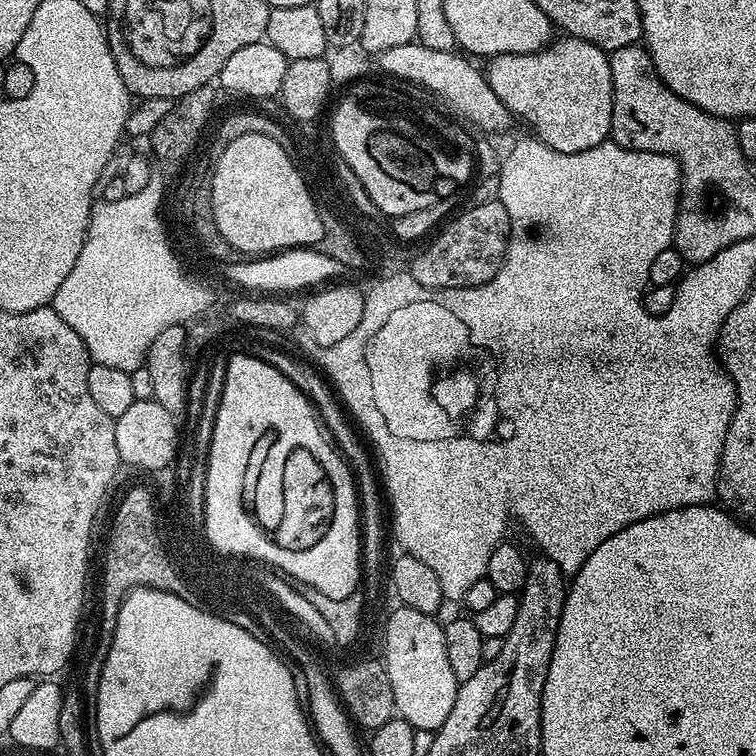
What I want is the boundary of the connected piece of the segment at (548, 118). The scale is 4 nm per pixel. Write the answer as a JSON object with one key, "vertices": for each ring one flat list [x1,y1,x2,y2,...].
{"vertices":[[561,35,545,48,526,54,502,54,487,61,486,75,490,90,498,94,513,117,525,120,533,128,535,139,562,154,590,150,605,143,612,131,612,79,610,78,609,53,577,36]]}

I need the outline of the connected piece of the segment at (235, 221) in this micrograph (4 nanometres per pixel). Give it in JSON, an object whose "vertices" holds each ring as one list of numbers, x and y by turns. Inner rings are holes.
{"vertices":[[258,133,235,138,218,158,213,170,212,213,222,238,226,238,231,248,247,254,273,254,283,249,301,248,301,241,316,240,320,236,313,205,309,204,300,180,289,167,288,161,292,158,273,138]]}

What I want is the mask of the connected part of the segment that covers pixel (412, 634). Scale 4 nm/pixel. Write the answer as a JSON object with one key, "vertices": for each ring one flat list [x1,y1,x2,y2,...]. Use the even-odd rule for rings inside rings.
{"vertices":[[396,606,386,617,388,624,383,654,388,659,390,690,396,692,396,712,416,730,435,733,442,722,450,718,458,687,450,658,446,658,446,638,441,621,436,616,427,616,403,606]]}

